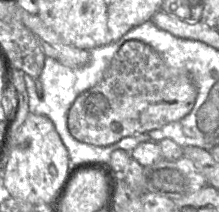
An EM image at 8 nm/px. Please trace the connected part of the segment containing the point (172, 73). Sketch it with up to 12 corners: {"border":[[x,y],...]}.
{"border":[[130,40],[68,129],[109,146],[181,120],[197,88]]}

